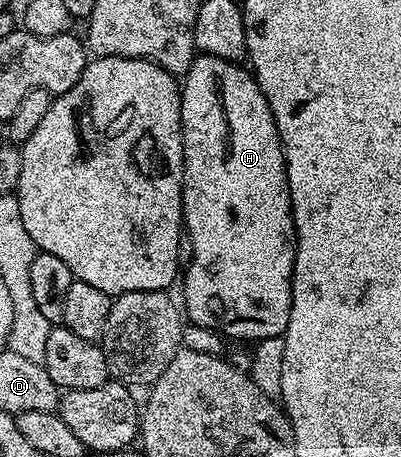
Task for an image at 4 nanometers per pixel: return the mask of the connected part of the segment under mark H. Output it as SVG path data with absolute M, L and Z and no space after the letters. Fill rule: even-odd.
M197 54L193 57L193 62L189 66L188 72L184 73L183 83L180 85L181 90L181 141L183 142L183 158L185 159L185 173L181 179L181 214L183 217L183 228L187 235L191 238L191 246L193 247L193 261L184 269L183 280L185 276L185 304L183 303L183 312L187 317L190 325L197 325L206 330L212 330L220 333L225 338L234 336L237 340L251 340L250 342L258 342L263 339L269 339L272 336L285 335L285 327L289 321L291 314L291 302L293 301L293 263L297 257L297 229L293 226L293 207L291 206L291 194L289 193L289 183L287 182L287 170L285 169L285 149L281 146L281 135L277 129L275 118L269 109L267 98L262 94L260 86L257 85L256 79L248 67L240 68L240 63L232 60L224 60L218 56L206 56Z

